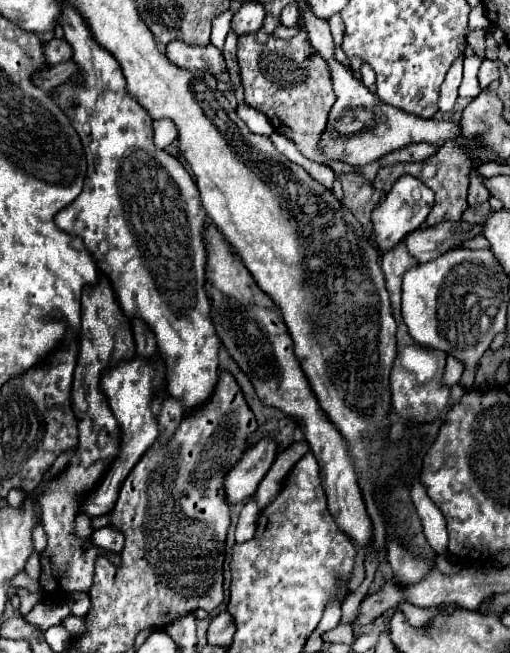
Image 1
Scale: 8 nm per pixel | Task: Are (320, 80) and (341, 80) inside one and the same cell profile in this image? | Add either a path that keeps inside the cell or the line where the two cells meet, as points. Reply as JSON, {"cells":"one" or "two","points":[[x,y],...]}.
{"cells":"two","points":[[303,27],[307,32],[310,44],[327,62],[335,94],[335,102],[330,110],[325,130],[318,140],[319,151],[329,160]]}

